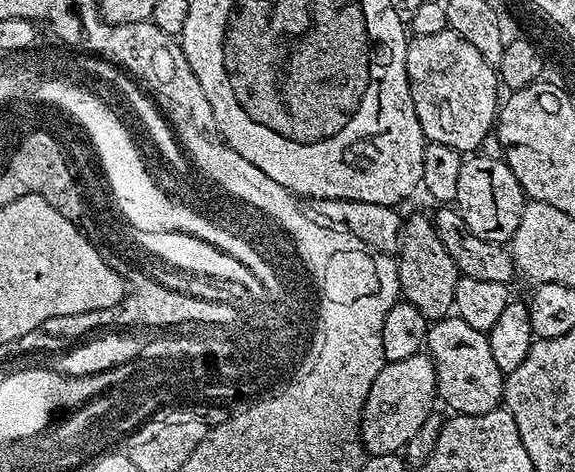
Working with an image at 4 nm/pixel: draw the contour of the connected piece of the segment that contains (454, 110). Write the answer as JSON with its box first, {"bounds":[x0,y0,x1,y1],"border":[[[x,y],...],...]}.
{"bounds":[406,30,502,153],"border":[[[452,30],[442,33],[412,35],[406,49],[406,77],[410,85],[410,97],[414,101],[414,113],[422,129],[425,140],[438,145],[450,145],[450,149],[461,153],[476,153],[483,142],[493,134],[496,125],[496,113],[502,102],[502,84],[495,66],[487,63],[466,41]]]}

